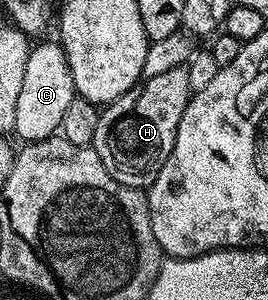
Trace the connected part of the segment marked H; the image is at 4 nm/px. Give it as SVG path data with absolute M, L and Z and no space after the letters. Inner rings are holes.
M182 67L146 78L138 87L130 89L128 93L118 97L116 101L111 102L100 112L93 147L97 151L101 163L105 163L109 175L113 175L113 179L117 179L117 183L121 183L125 187L146 190L155 182L161 167L165 167L165 163L173 151L181 115L185 115L185 107L190 103L192 96L189 75L186 68Z

